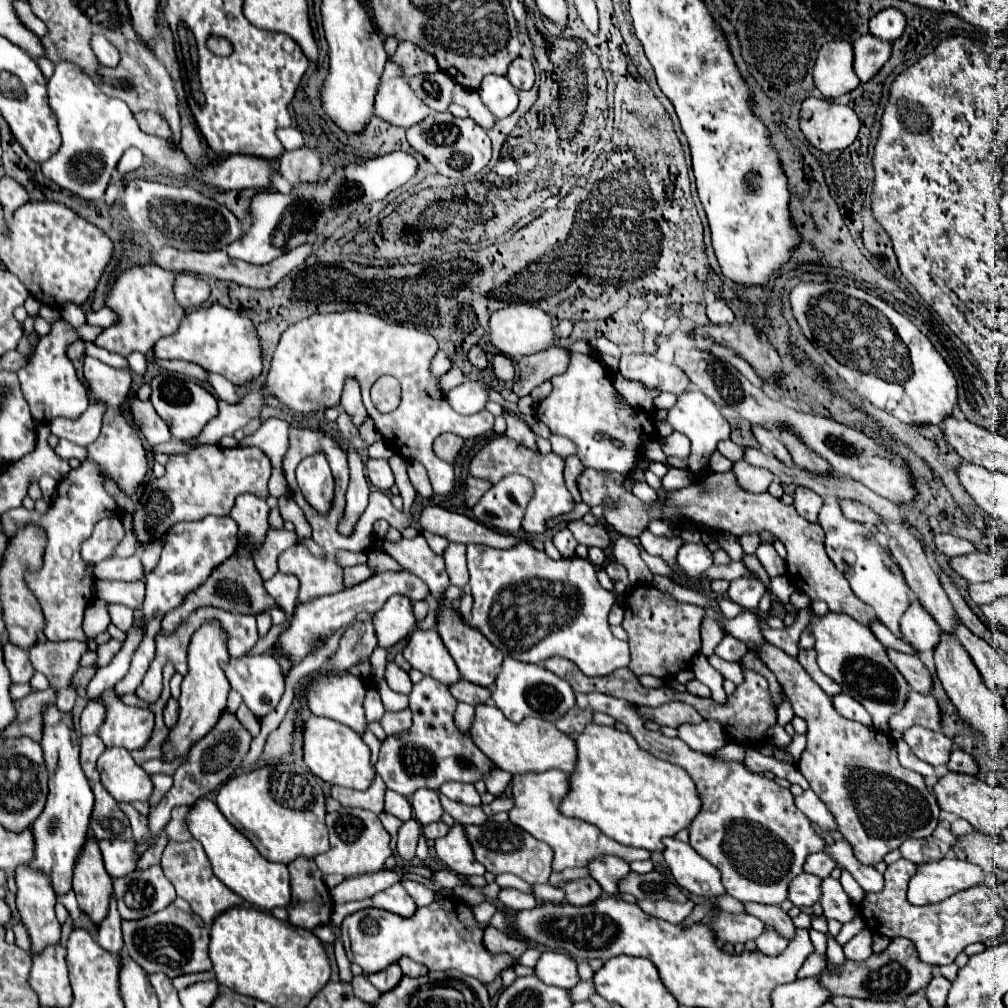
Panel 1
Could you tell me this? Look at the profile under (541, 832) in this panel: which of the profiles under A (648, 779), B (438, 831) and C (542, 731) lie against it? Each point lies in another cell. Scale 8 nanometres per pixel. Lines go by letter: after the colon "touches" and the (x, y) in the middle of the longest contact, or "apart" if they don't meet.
A: touches (580, 818)
B: apart
C: touches (542, 772)

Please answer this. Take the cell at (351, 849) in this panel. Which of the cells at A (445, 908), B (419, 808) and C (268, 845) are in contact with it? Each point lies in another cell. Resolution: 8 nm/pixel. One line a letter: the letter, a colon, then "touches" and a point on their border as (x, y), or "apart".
A: apart
B: apart
C: touches (328, 837)

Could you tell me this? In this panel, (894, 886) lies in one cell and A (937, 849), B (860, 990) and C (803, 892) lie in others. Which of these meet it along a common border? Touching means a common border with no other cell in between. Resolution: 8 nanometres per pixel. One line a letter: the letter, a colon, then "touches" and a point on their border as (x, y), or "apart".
A: touches (909, 860)
B: touches (915, 950)
C: apart

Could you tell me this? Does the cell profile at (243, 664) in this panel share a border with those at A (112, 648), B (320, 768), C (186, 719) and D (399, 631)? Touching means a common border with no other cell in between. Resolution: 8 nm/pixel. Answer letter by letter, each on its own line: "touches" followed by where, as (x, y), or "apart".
A: apart
B: apart
C: touches (225, 673)
D: apart

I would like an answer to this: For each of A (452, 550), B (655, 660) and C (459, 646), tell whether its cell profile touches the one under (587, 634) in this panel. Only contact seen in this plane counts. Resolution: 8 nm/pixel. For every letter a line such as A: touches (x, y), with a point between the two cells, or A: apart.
A: touches (466, 564)
B: touches (629, 653)
C: touches (486, 638)

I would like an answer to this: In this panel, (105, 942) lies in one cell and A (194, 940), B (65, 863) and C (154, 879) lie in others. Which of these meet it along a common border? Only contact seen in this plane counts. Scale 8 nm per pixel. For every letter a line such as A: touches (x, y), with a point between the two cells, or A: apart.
A: touches (122, 936)
B: apart
C: touches (117, 907)

